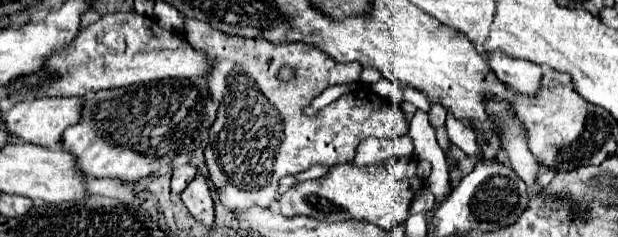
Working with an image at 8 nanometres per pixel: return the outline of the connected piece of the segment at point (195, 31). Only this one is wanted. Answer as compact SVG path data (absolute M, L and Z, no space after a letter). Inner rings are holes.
M184 16L184 30L186 40L208 54L212 60L212 70L208 74L208 88L212 92L212 98L218 100L218 116L216 122L210 128L210 142L204 150L206 164L210 170L210 180L214 182L218 196L222 204L228 210L248 210L252 206L270 208L272 202L278 198L278 180L298 172L308 170L312 164L344 164L352 158L352 152L356 152L356 144L368 136L376 138L394 138L404 136L408 132L408 122L398 106L390 106L384 98L372 92L372 88L362 86L350 94L344 94L342 98L334 100L326 108L318 110L314 116L306 116L304 108L322 94L324 88L334 84L354 84L360 78L360 64L336 64L332 58L324 56L318 48L304 44L304 42L292 42L292 44L270 44L266 40L248 40L242 36L228 36L220 30L214 30L210 24L204 24L196 18ZM278 66L292 66L296 68L296 76L292 82L282 82L276 78Z

